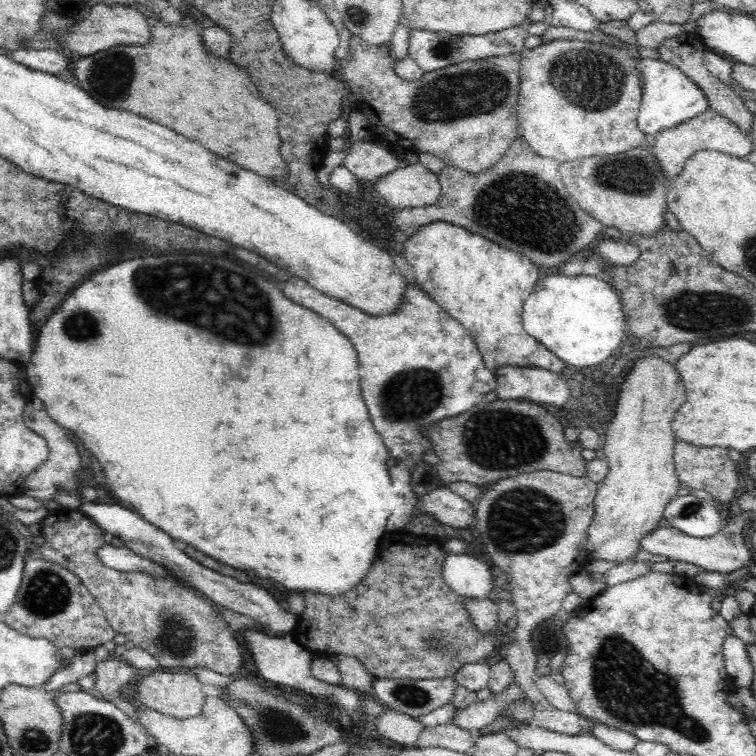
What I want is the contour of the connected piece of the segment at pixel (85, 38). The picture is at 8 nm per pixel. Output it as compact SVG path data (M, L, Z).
M126 3L93 5L86 19L75 23L66 31L60 40L65 44L61 44L58 49L66 52L71 58L72 56L90 56L120 45L146 46L146 44L150 44L150 38L152 38L146 17L136 7Z

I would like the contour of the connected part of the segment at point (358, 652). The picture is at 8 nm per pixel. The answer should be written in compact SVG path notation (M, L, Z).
M405 529L384 533L375 564L361 584L341 596L304 592L306 608L299 614L293 634L295 640L315 654L356 656L374 679L406 678L424 680L455 678L465 664L488 657L493 639L485 637L465 612L465 598L452 591L443 578L446 553L434 540L409 533Z

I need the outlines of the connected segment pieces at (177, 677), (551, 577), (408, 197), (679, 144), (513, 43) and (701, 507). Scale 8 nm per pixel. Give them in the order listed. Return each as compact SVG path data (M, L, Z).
M156 670L137 680L140 703L156 711L179 719L198 716L204 708L207 696L202 692L202 683L192 672L185 670Z
M549 470L532 471L515 477L508 477L496 481L485 489L481 497L475 502L477 512L477 528L482 536L484 550L488 552L488 558L492 566L498 572L506 574L510 581L508 588L513 595L511 601L516 608L518 626L509 635L514 639L507 648L506 661L514 671L515 682L520 685L526 696L526 701L534 710L533 722L541 727L554 732L575 735L582 730L580 720L582 716L577 713L560 711L536 688L537 656L532 649L532 633L535 628L543 624L549 618L553 618L560 609L566 597L573 592L570 585L570 576L576 575L584 569L584 563L576 566L574 562L580 556L580 550L588 546L588 528L592 524L592 518L596 514L594 502L599 483L590 480L587 476L572 476L561 472Z
M420 162L400 165L377 178L373 188L396 210L433 205L441 193L437 175Z
M711 109L687 122L674 126L674 128L662 130L655 139L656 144L651 150L658 159L668 181L672 176L678 176L682 172L686 160L696 152L718 151L734 157L745 157L755 150L753 140L749 140L749 136L744 131L740 131L740 127L736 123Z
M524 24L482 36L470 34L460 36L460 34L450 34L450 32L413 29L410 29L410 34L407 56L414 59L416 64L426 72L437 71L439 68L462 63L465 60L480 60L487 59L489 56L521 53L525 49L524 40L526 40L526 36L530 35Z
M691 493L674 497L666 505L663 518L667 526L694 538L714 536L724 525L714 499L705 500Z

